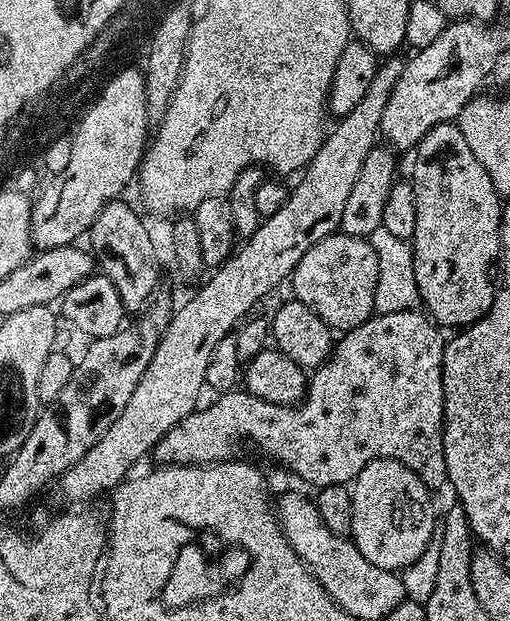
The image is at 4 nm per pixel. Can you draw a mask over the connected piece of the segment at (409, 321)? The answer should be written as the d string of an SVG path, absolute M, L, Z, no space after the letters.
M420 309L374 313L373 317L368 318L363 324L359 324L355 328L344 331L336 339L335 345L329 355L329 359L322 366L316 367L312 371L311 377L307 382L307 389L304 398L300 402L292 406L284 406L283 404L271 404L267 400L263 400L259 396L250 394L244 388L234 388L218 393L217 398L210 406L202 405L200 408L193 410L187 416L183 416L183 420L179 420L179 424L175 424L175 428L171 428L171 432L167 432L163 436L163 440L159 440L159 444L155 444L151 458L161 466L208 466L211 462L228 462L234 457L233 454L240 448L241 442L250 442L257 450L262 450L267 457L273 462L278 462L281 466L286 466L293 474L298 474L305 482L310 482L313 488L322 486L343 486L352 483L354 478L359 476L359 472L363 472L363 468L371 460L379 460L380 458L390 458L399 464L403 464L407 468L411 468L411 472L415 472L415 476L419 476L419 480L423 480L423 484L430 488L436 486L445 486L449 473L447 472L447 456L443 456L443 432L445 431L445 401L443 400L443 352L445 351L446 339L441 338L442 331L436 322L429 317L428 313L422 312Z

